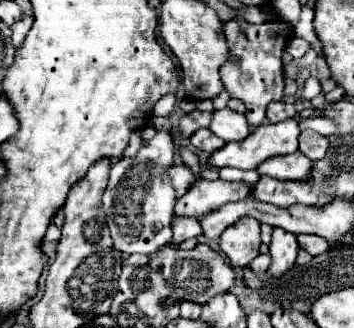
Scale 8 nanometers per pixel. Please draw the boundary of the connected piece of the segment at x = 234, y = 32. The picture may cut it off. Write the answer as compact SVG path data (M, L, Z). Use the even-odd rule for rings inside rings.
M233 18L223 26L223 32L227 36L227 44L231 52L237 56L235 62L221 66L221 80L225 90L231 94L231 98L239 98L247 106L247 122L255 128L265 124L265 108L269 102L283 98L283 62L281 54L285 44L289 42L289 36L293 36L293 26L289 26L283 20L271 20L265 24L249 24L243 18Z

